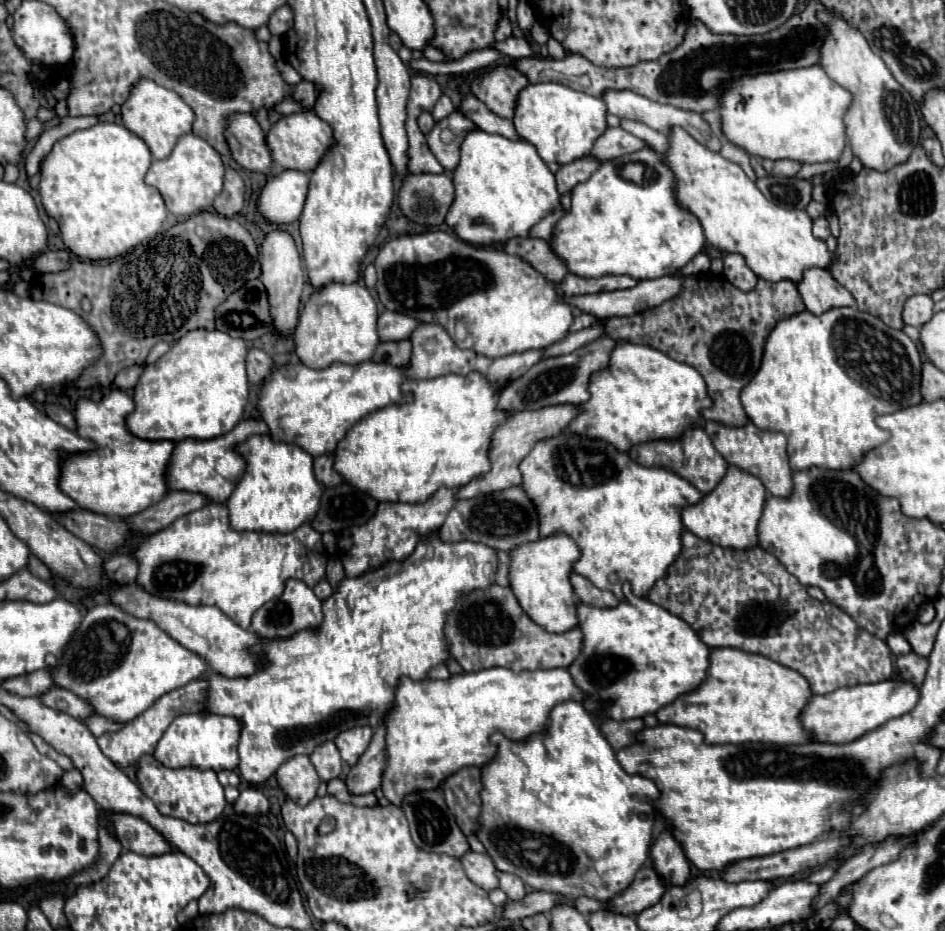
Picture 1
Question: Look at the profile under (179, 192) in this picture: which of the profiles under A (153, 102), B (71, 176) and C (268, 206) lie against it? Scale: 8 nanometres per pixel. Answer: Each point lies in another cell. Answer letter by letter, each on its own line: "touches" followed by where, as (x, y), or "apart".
A: touches (173, 147)
B: touches (151, 185)
C: apart

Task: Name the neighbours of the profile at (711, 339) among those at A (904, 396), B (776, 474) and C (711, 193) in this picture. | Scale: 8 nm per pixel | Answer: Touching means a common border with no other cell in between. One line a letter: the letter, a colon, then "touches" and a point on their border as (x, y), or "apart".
A: touches (760, 363)
B: touches (724, 424)
C: touches (779, 281)

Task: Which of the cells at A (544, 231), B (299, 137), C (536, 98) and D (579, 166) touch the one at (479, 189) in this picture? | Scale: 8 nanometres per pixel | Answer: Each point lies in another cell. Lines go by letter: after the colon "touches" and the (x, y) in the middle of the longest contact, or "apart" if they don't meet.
A: touches (540, 221)
B: apart
C: touches (536, 150)
D: touches (556, 184)

